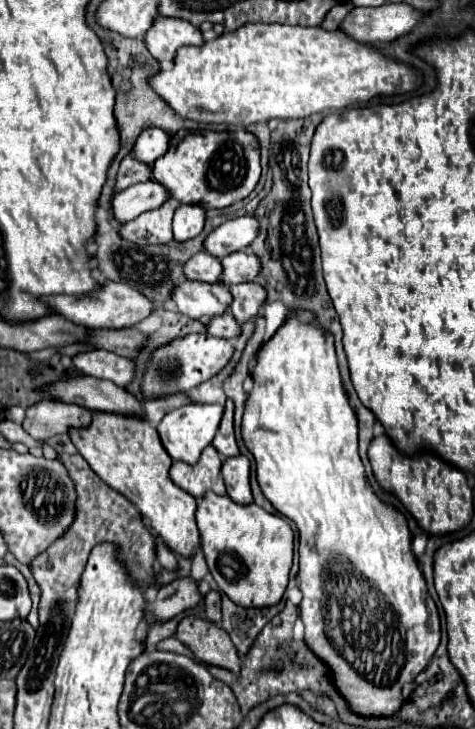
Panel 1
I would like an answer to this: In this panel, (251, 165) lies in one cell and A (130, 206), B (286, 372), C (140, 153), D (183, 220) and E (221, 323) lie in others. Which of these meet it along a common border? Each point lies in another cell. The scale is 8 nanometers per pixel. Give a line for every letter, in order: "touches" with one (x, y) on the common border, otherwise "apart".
A: touches (163, 186)
B: apart
C: touches (158, 157)
D: touches (194, 204)
E: apart

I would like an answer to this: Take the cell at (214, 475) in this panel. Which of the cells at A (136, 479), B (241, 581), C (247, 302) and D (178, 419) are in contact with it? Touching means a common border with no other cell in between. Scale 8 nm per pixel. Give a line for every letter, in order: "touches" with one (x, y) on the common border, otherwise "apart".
A: touches (179, 486)
B: touches (213, 491)
C: apart
D: touches (196, 461)

